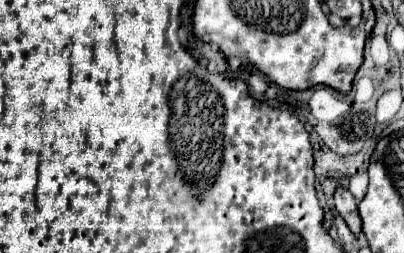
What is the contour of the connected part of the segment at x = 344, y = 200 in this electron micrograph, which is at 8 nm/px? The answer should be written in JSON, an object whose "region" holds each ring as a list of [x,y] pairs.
{"region":[[[339,186],[335,190],[335,208],[337,212],[343,216],[343,220],[347,222],[347,226],[351,228],[351,232],[357,236],[361,232],[361,216],[357,212],[357,202],[351,196],[351,192],[343,186]]]}

